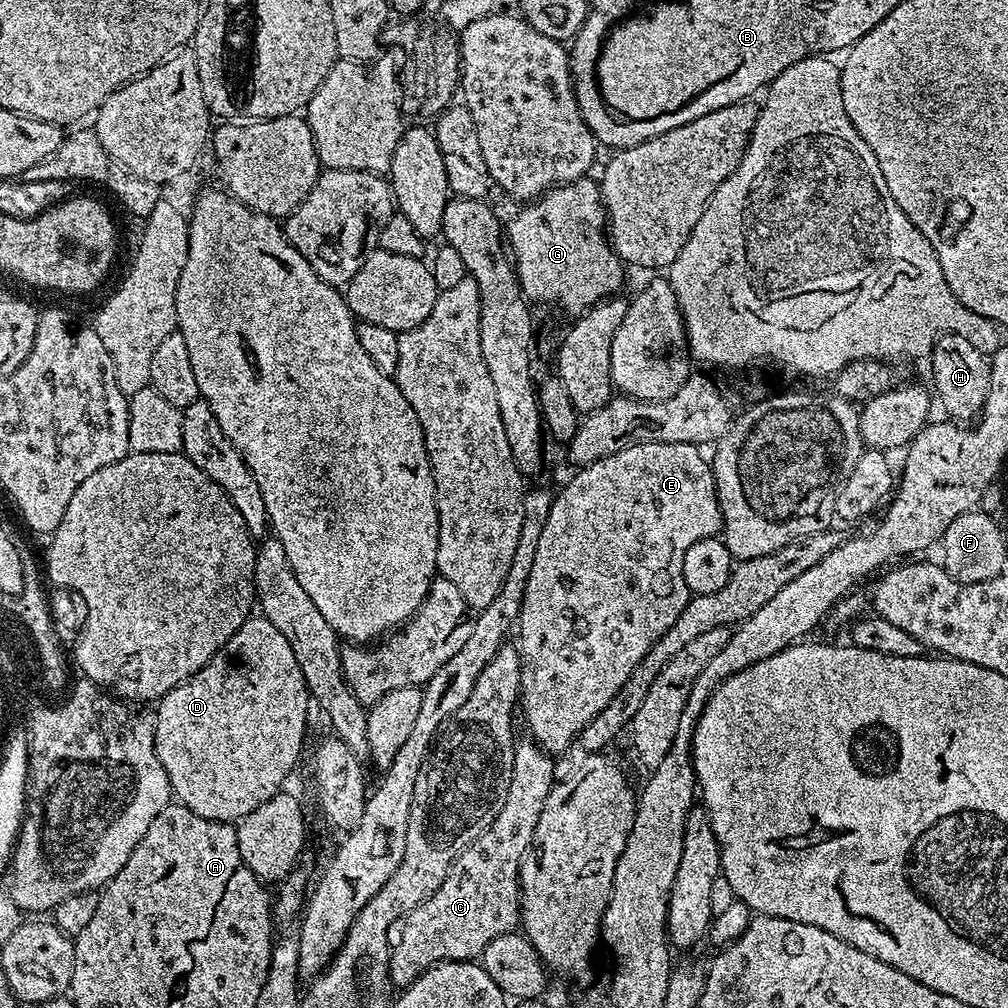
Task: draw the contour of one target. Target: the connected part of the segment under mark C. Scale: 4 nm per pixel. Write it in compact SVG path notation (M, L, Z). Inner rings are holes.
M524 738L517 743L514 750L514 766L510 774L510 790L506 794L506 802L502 802L502 810L498 810L498 818L490 822L490 826L470 846L466 846L458 854L458 858L450 866L442 886L426 898L414 910L402 914L388 931L388 947L402 952L402 964L408 968L408 978L413 984L427 968L439 964L441 960L475 961L482 950L494 942L502 934L513 931L520 923L520 863L528 849L532 847L532 836L536 833L538 818L542 814L542 806L550 794L553 783L554 760L539 744Z

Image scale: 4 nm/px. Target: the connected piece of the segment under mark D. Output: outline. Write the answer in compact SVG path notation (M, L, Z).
M262 614L249 615L248 621L240 627L237 632L186 682L174 686L166 695L161 696L155 705L154 715L156 717L156 753L162 762L162 770L166 770L166 778L170 778L173 797L179 803L184 804L194 814L202 814L202 818L211 820L222 820L225 822L239 822L250 810L258 810L266 798L274 798L285 787L288 775L296 768L300 760L300 751L304 748L304 735L308 732L308 704L310 705L310 693L306 682L302 678L302 670L298 670L298 658L294 658L294 650L290 650L290 642L275 628L274 622L270 622Z

